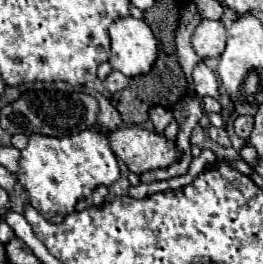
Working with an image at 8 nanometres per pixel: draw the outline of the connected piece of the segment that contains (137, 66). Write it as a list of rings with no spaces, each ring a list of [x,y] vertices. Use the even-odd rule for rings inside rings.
[[[119,18],[109,28],[111,52],[109,64],[127,78],[149,74],[157,58],[157,38],[143,20]]]

